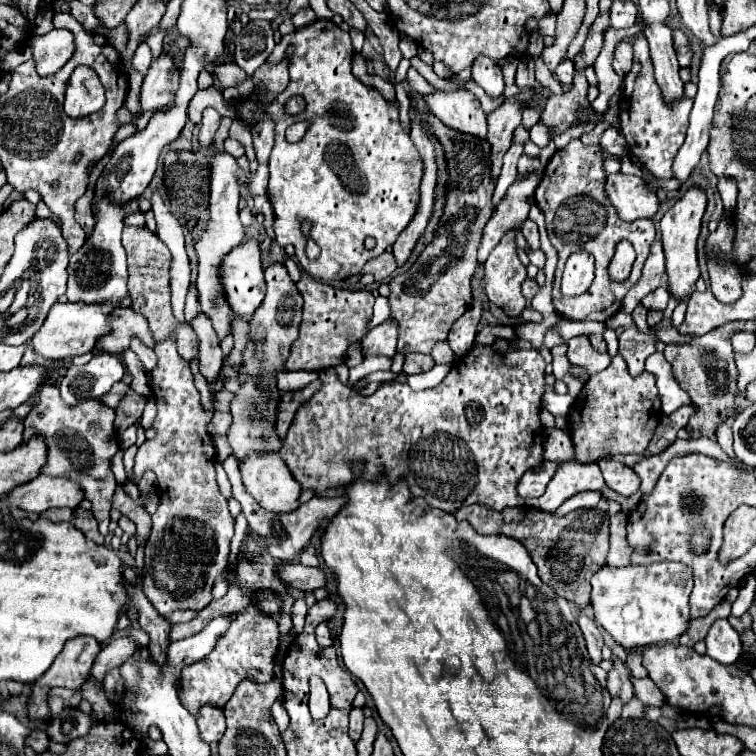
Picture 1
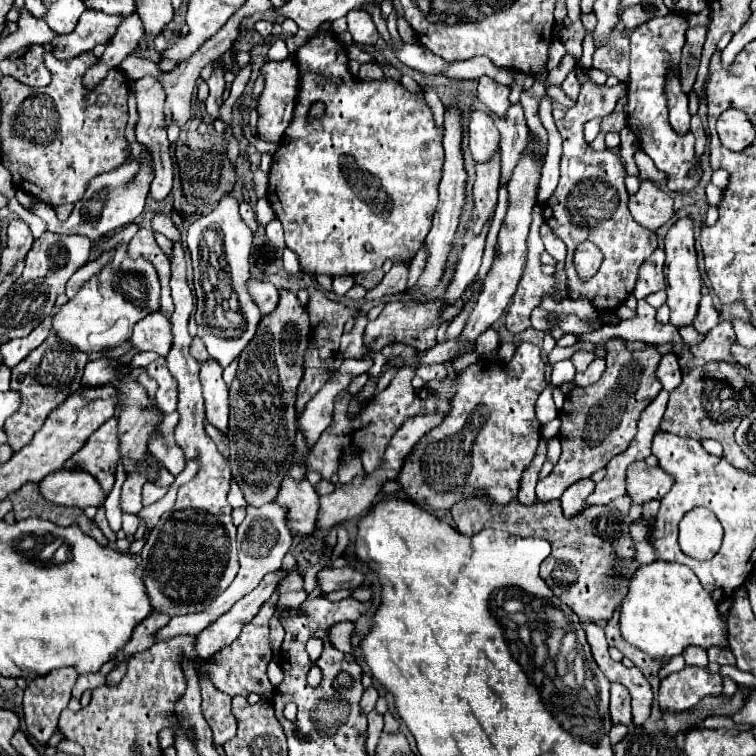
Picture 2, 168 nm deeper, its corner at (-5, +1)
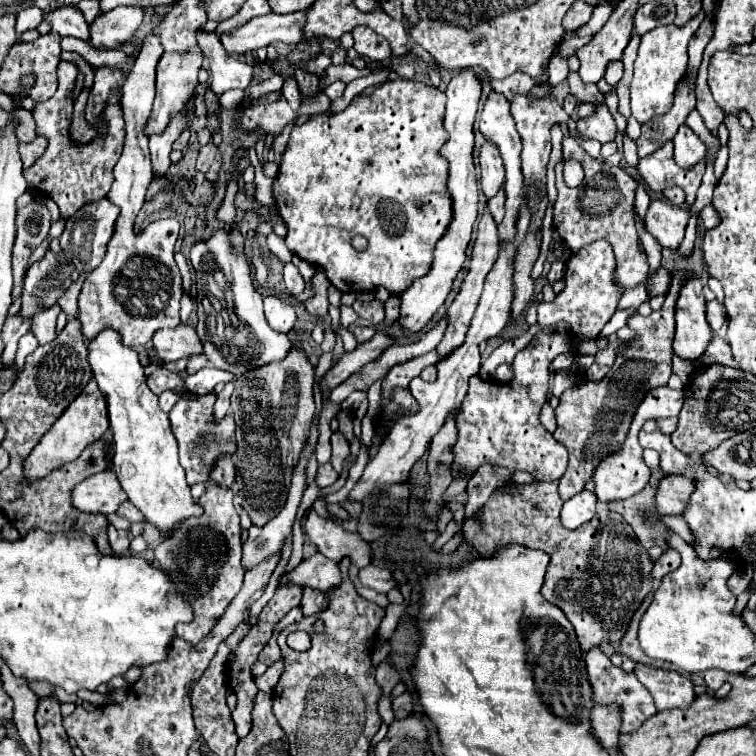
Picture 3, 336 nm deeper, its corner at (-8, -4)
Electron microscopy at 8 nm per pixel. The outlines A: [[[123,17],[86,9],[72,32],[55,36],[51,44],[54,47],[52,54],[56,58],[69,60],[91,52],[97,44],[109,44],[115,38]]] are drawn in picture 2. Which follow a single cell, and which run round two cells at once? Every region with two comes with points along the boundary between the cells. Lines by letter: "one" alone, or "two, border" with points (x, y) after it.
A: one

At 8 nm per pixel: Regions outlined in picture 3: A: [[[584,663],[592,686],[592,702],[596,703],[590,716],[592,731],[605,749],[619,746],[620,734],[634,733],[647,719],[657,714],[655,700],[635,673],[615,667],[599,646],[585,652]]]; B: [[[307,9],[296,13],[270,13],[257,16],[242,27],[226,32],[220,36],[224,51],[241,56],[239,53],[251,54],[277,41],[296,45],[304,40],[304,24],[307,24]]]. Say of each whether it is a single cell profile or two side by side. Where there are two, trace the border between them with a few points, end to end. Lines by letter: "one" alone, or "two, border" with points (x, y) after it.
A: two, border (595, 704), (616, 704), (620, 708), (621, 726), (619, 729), (621, 733)
B: one

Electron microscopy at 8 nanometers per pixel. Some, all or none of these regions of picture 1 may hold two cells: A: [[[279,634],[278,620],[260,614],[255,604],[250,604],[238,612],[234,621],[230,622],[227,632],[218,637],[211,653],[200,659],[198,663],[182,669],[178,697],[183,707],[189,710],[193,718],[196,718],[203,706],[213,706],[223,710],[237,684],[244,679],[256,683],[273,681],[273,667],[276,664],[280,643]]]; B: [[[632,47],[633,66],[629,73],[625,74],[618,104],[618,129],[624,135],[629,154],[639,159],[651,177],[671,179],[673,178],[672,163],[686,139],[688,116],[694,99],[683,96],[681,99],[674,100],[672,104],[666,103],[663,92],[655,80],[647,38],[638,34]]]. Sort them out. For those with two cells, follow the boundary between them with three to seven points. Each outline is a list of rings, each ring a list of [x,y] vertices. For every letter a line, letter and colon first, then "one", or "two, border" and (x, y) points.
A: one
B: one

